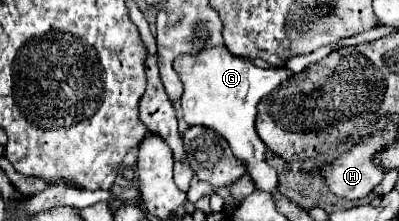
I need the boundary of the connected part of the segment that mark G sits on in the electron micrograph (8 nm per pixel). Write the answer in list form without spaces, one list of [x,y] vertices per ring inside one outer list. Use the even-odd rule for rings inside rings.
[[[210,45],[200,53],[184,53],[174,59],[174,69],[184,85],[182,93],[182,113],[188,125],[204,125],[216,129],[228,143],[236,157],[242,157],[246,171],[252,175],[256,189],[272,191],[278,187],[276,171],[264,161],[266,145],[258,137],[254,121],[256,107],[262,97],[272,93],[284,79],[290,77],[286,69],[260,69],[244,57],[232,55],[226,45]]]

